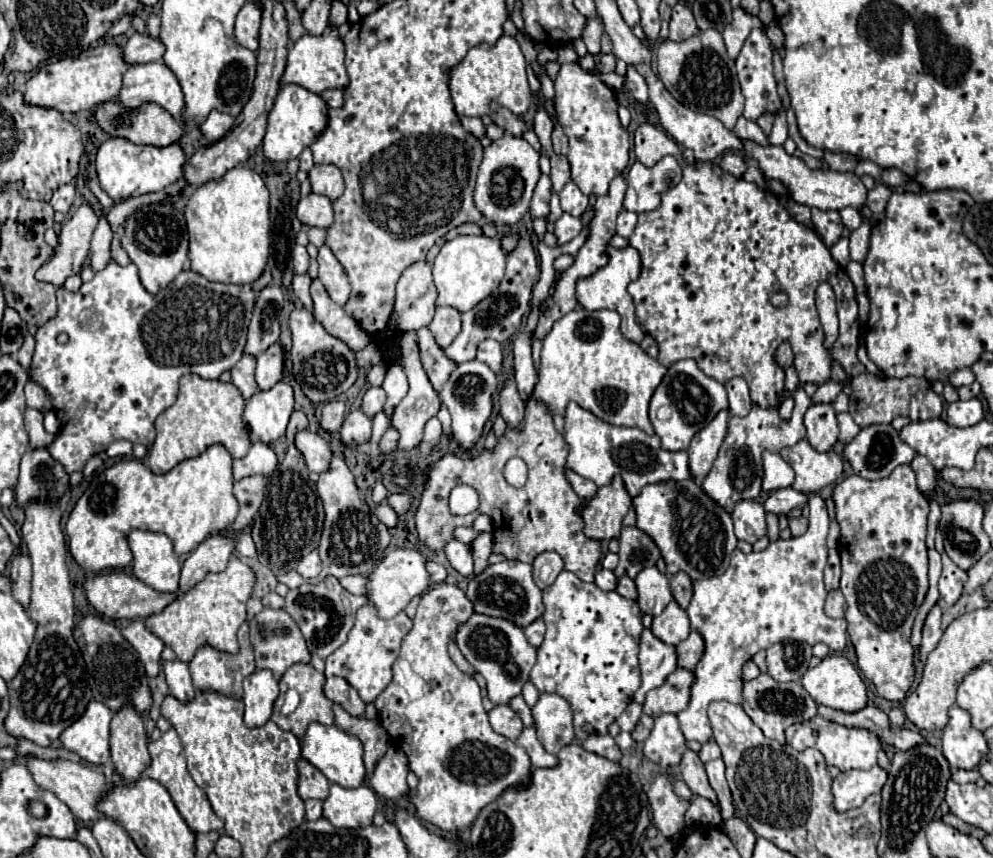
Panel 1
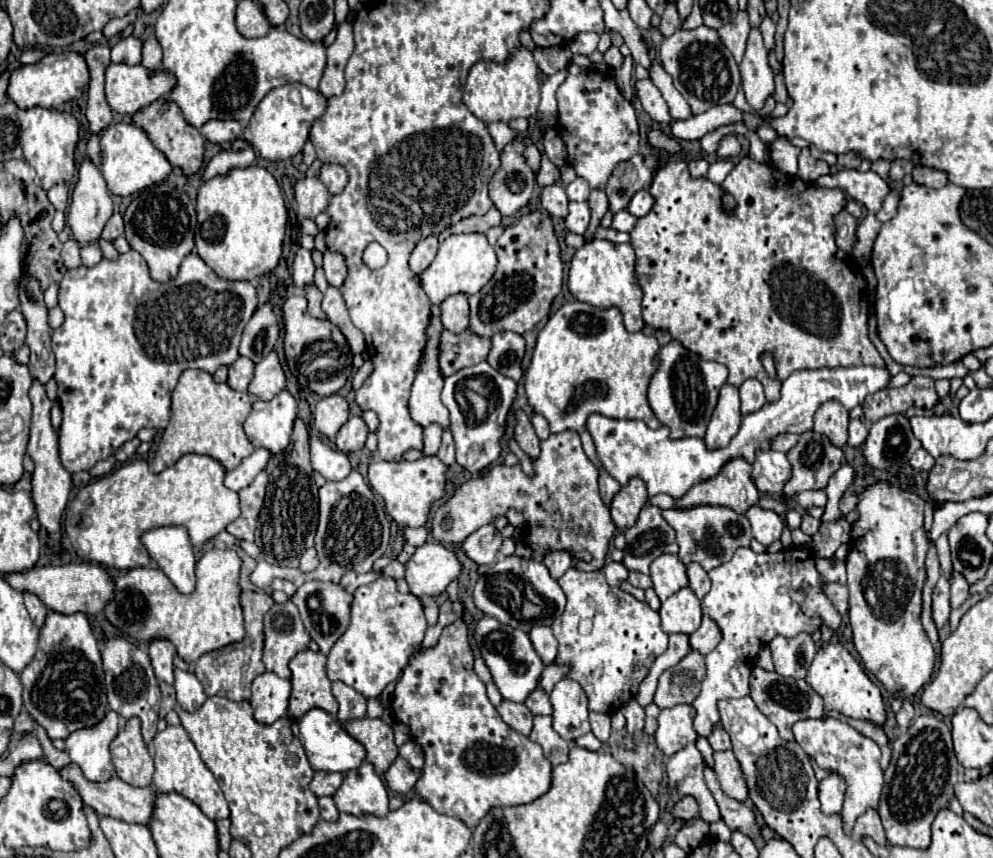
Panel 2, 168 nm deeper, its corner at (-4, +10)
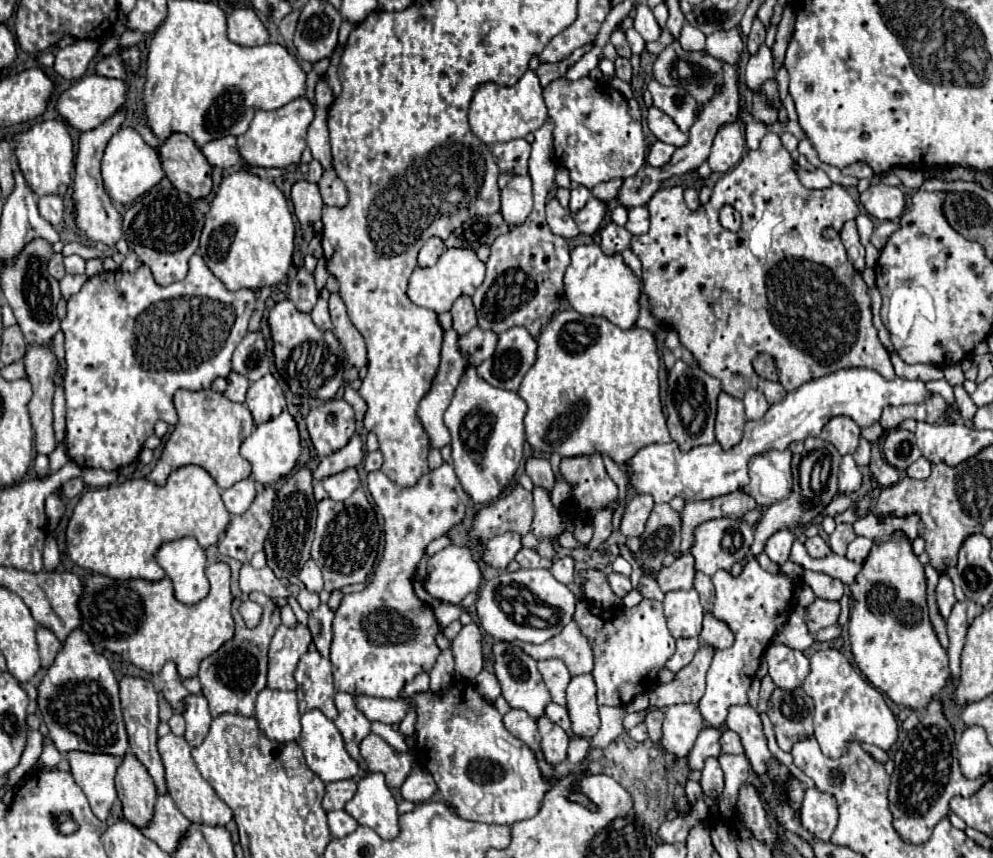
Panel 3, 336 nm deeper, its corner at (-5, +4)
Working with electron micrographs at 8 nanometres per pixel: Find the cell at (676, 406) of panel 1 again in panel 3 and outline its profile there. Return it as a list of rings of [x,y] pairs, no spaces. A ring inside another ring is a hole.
[[[677,361],[671,369],[667,369],[667,427],[671,439],[679,445],[681,451],[689,451],[697,445],[709,445],[715,441],[713,425],[717,411],[717,395],[721,393],[721,381],[707,375],[703,369],[693,367],[685,361]]]

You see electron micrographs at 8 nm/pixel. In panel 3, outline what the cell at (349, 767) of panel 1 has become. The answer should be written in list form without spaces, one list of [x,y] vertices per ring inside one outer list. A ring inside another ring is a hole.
[[[315,709],[315,711],[307,711],[307,713],[301,715],[301,725],[303,725],[303,731],[301,731],[299,745],[303,749],[305,761],[321,777],[323,783],[341,781],[341,779],[353,779],[353,777],[357,777],[361,773],[359,763],[345,751],[343,737],[341,737],[341,733],[337,731],[337,727],[335,727],[335,723],[331,719],[327,719],[321,711]]]

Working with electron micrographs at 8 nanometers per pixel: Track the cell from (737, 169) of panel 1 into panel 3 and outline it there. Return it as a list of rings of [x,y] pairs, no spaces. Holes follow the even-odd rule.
[[[729,123],[719,129],[719,153],[709,155],[709,165],[717,173],[725,173],[739,163],[745,149],[745,135],[739,123]]]

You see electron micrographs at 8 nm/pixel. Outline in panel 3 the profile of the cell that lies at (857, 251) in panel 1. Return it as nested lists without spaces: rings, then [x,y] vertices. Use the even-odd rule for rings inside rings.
[[[883,183],[869,185],[869,189],[859,195],[859,201],[863,203],[865,211],[877,219],[897,219],[905,207],[903,191]]]

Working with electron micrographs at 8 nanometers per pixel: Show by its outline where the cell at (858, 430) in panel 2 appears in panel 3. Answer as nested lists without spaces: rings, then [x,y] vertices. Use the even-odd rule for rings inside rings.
[[[859,439],[859,447],[857,447],[857,451],[853,453],[853,459],[855,459],[855,463],[859,465],[859,467],[863,467],[863,465],[869,465],[869,461],[871,461],[871,445],[869,445],[869,441],[867,439]]]

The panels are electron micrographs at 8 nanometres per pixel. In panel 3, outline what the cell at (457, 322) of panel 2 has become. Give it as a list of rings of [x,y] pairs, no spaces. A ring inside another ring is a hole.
[[[461,295],[453,303],[451,315],[453,315],[453,329],[457,331],[457,335],[465,335],[467,331],[471,331],[477,325],[475,307],[471,303],[471,297],[467,297],[467,295]]]

